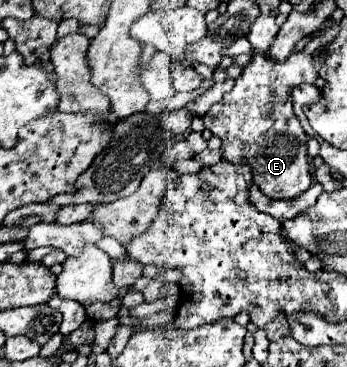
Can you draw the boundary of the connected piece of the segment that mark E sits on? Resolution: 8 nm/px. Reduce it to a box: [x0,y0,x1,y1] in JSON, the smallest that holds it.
[205,52,321,200]

